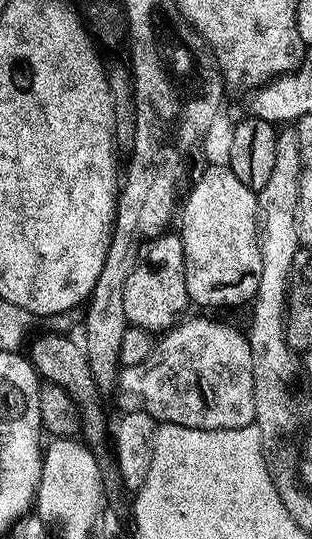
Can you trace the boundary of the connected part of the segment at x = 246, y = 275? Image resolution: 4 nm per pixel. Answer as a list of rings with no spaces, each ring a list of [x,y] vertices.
[[[230,164],[211,165],[195,181],[195,186],[191,190],[186,190],[181,201],[181,216],[178,218],[179,229],[177,236],[183,240],[183,262],[185,263],[185,287],[187,288],[187,300],[199,305],[243,305],[254,302],[255,292],[261,283],[261,247],[259,246],[259,198],[256,190],[245,187],[237,175],[233,175]]]

